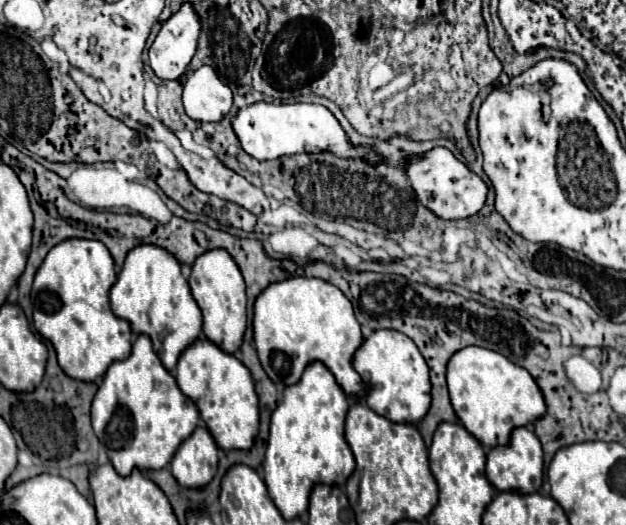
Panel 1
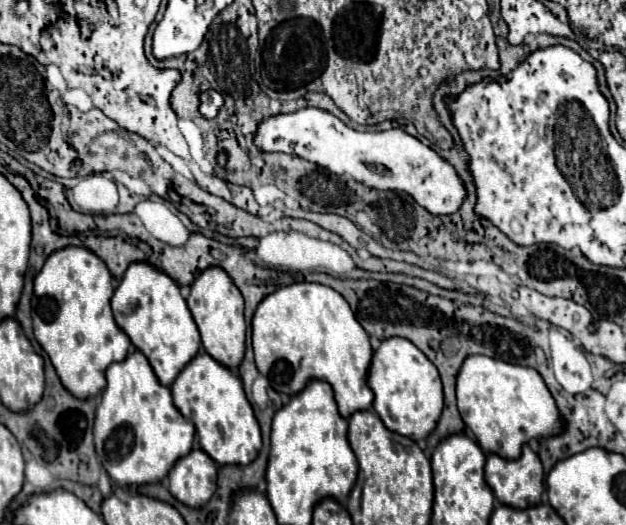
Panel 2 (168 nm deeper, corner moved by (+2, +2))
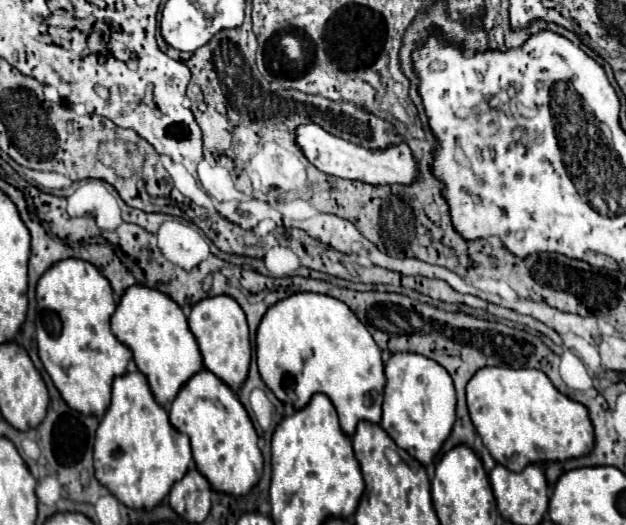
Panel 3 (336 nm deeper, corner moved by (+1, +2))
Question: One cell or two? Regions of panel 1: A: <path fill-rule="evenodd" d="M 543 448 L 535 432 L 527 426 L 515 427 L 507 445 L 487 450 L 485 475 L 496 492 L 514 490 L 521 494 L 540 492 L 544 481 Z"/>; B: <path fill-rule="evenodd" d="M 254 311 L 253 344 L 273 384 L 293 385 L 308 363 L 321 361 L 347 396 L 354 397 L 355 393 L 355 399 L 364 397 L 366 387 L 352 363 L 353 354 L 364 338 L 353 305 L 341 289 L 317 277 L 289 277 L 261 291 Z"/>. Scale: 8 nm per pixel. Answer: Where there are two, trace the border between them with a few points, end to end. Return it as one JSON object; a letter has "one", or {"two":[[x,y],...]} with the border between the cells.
{"A":"one","B":"one"}

